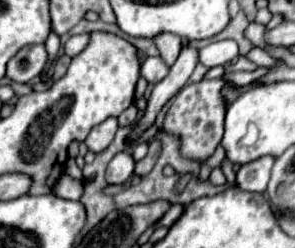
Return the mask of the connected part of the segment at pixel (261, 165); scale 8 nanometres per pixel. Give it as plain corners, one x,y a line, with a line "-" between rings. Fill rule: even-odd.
261,157
257,161
243,165
237,173
237,187
241,187
243,191
263,193
267,189
267,181
269,181
273,161
275,161
273,157

